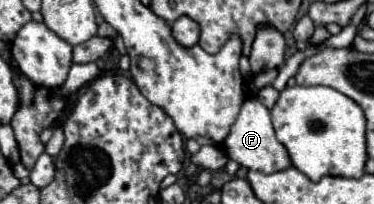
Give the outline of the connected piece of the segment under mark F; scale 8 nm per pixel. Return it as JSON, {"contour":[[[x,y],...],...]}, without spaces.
{"contour":[[[248,97],[242,103],[242,109],[240,109],[236,121],[232,123],[230,133],[224,139],[222,147],[232,161],[236,161],[238,165],[242,165],[246,169],[252,169],[252,171],[276,173],[276,171],[282,171],[282,169],[292,165],[290,157],[288,157],[288,151],[284,149],[284,145],[274,135],[272,121],[270,121],[270,111],[256,97]]]}

